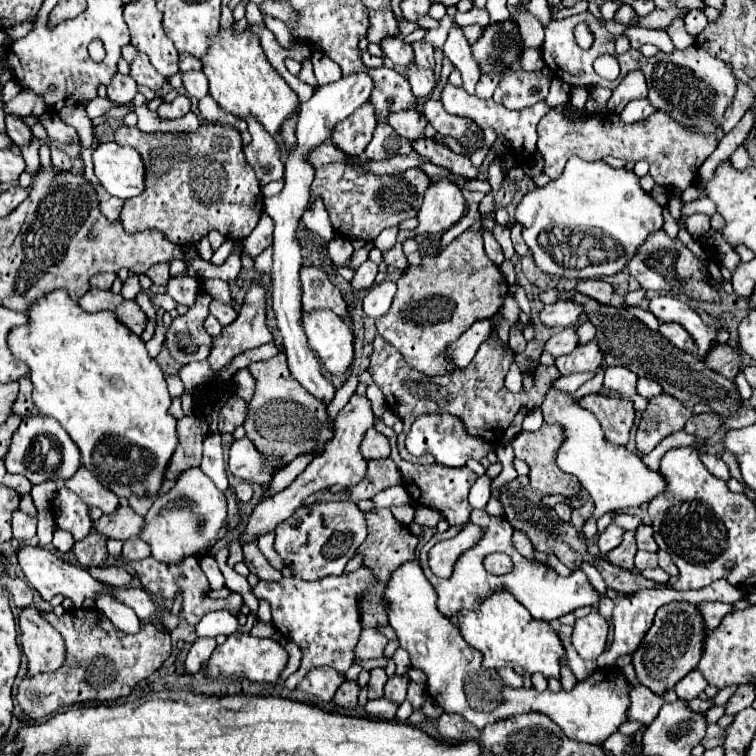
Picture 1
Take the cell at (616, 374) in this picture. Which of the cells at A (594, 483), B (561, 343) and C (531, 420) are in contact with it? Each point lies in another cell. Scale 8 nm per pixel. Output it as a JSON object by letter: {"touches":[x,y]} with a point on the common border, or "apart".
{"A":{"touches":[603,376]},"B":"apart","C":"apart"}

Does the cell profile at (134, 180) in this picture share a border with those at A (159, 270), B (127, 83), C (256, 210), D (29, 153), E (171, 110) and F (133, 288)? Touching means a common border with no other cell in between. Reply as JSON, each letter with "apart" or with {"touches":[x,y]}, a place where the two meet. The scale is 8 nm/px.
{"A":"apart","B":"apart","C":{"touches":[142,163]},"D":"apart","E":"apart","F":"apart"}

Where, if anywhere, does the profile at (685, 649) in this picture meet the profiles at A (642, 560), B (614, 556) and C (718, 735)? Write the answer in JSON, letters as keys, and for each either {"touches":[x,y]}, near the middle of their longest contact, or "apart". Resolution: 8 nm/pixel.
{"A":"apart","B":"apart","C":"apart"}

